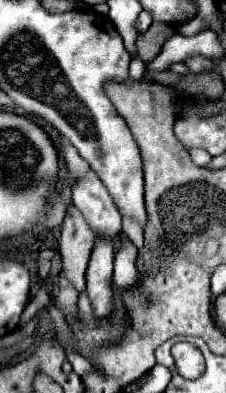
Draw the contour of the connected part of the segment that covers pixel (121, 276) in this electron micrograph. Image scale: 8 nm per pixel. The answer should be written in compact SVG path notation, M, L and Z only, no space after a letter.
M120 235L118 249L116 249L116 259L114 259L114 283L118 289L124 289L128 285L134 285L138 273L136 273L136 257L138 249L130 239Z

